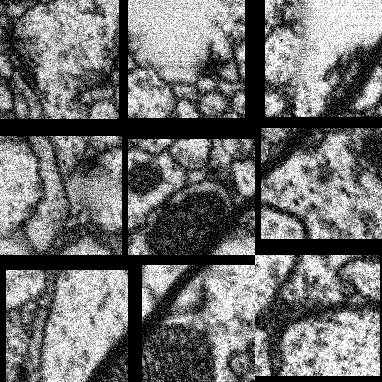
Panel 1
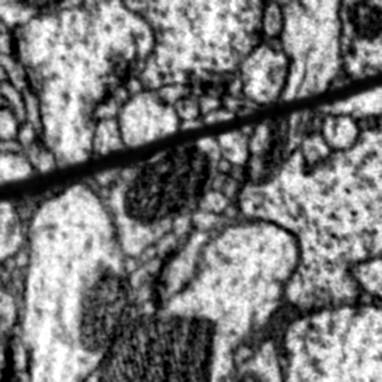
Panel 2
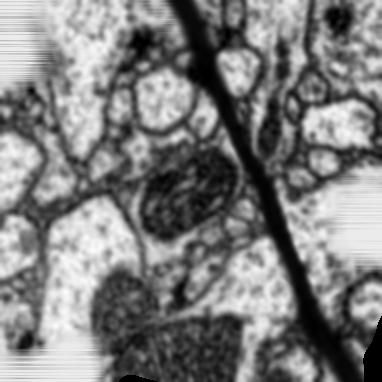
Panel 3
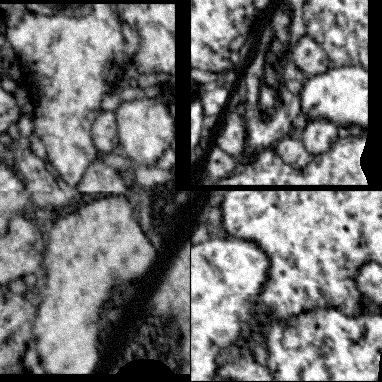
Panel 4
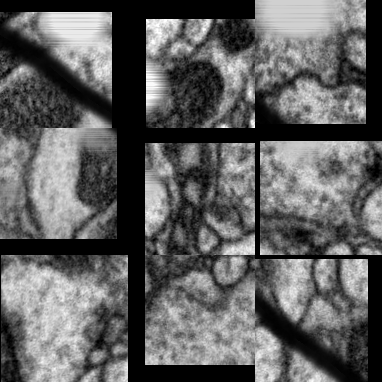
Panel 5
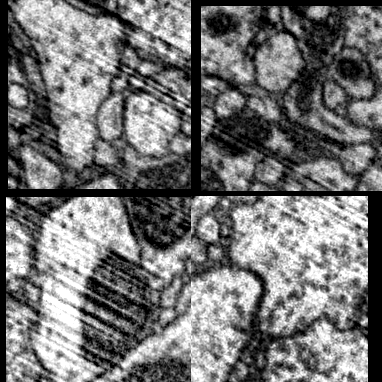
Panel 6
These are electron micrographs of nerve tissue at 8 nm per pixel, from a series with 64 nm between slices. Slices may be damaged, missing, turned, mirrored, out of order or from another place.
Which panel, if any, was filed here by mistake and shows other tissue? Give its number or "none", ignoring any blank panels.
none

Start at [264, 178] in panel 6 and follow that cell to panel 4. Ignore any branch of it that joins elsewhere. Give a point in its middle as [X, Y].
[232, 140]

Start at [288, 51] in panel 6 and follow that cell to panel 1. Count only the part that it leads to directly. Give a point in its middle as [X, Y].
[278, 56]

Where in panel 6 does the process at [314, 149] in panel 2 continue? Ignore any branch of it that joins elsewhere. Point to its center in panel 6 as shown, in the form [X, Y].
[328, 173]

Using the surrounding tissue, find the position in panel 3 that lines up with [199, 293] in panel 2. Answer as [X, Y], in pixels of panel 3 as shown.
[227, 293]

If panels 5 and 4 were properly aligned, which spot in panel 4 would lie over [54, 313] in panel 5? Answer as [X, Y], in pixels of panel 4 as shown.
[68, 56]

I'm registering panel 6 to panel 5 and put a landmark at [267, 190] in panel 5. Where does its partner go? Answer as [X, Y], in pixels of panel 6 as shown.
[153, 35]

